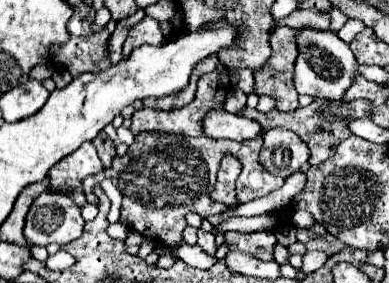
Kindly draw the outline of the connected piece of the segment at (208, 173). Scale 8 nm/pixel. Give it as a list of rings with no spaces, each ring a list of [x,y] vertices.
[[[140,133],[136,141],[128,147],[124,157],[114,157],[112,165],[106,167],[100,175],[86,177],[82,181],[84,193],[92,193],[92,187],[100,183],[102,177],[108,177],[120,191],[122,191],[122,209],[120,209],[120,223],[128,229],[138,231],[140,235],[164,243],[176,245],[182,241],[182,231],[186,227],[184,215],[188,211],[196,211],[202,217],[210,217],[216,213],[224,213],[226,205],[214,203],[210,199],[210,183],[214,181],[214,165],[218,165],[224,153],[234,153],[234,157],[244,165],[242,175],[238,179],[238,201],[246,203],[258,197],[264,197],[284,185],[282,177],[276,177],[262,169],[258,163],[258,153],[262,147],[262,133],[250,141],[212,141],[204,135],[200,137],[180,137],[180,135],[164,135],[164,133]]]

